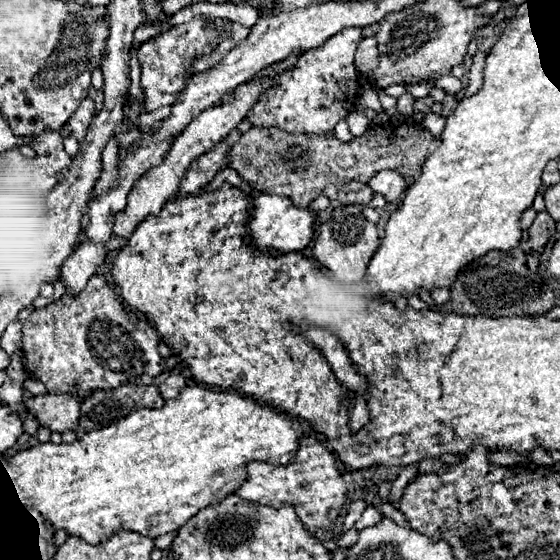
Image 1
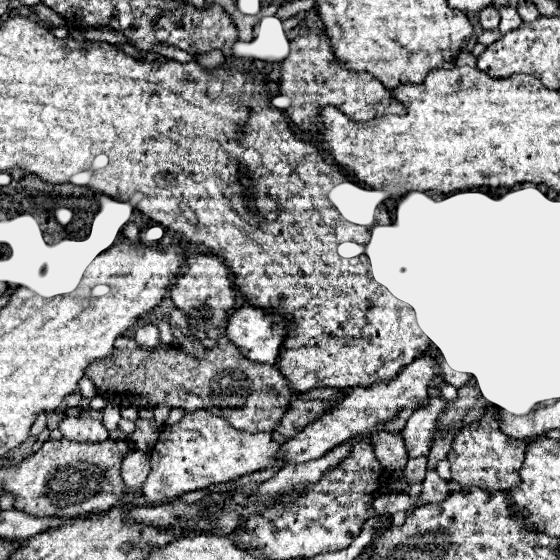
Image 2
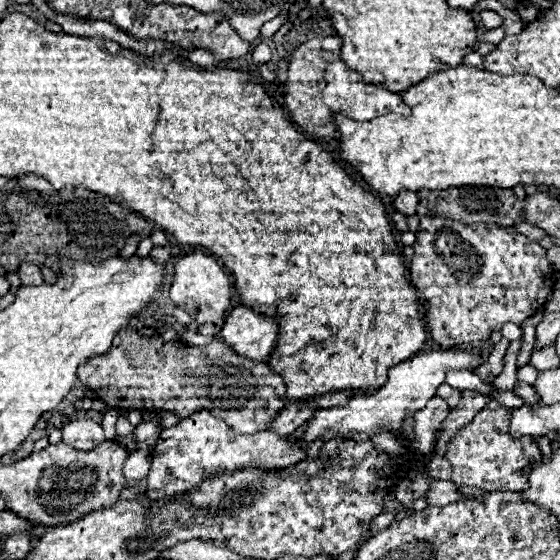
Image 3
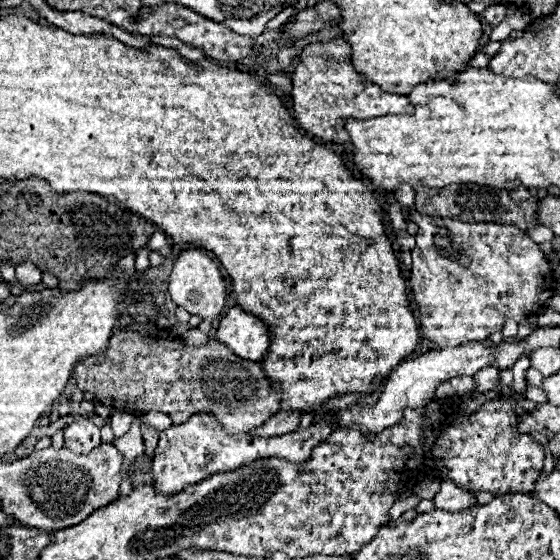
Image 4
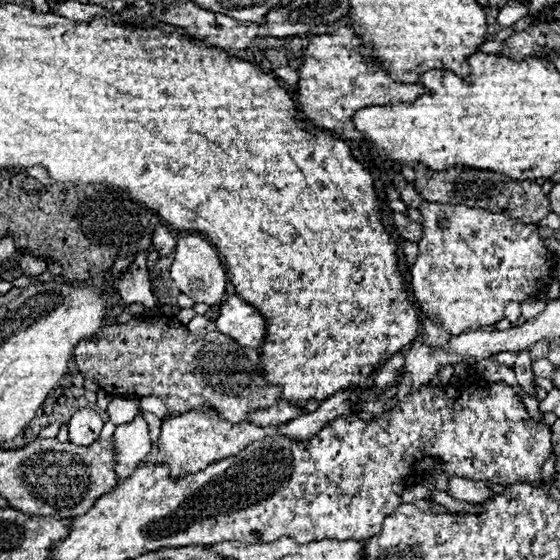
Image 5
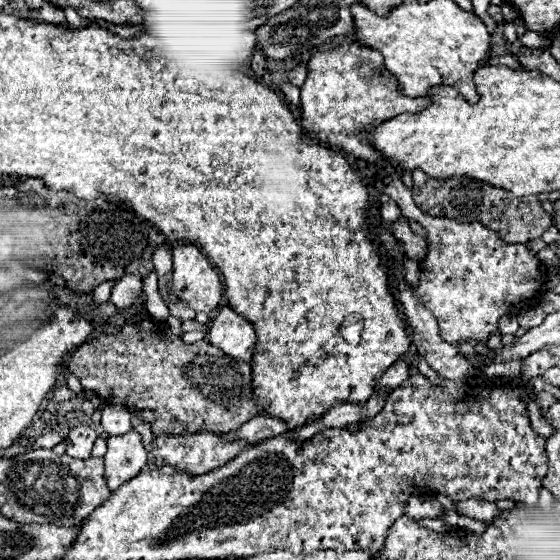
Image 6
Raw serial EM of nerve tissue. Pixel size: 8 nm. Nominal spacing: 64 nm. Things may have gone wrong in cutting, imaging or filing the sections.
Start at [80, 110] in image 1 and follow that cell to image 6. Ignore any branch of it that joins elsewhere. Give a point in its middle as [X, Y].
[485, 512]

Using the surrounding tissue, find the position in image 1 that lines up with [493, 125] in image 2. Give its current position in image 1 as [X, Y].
[118, 487]

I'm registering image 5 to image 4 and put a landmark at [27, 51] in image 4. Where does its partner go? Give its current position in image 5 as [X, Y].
[28, 40]

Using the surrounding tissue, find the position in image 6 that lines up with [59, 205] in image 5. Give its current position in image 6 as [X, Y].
[57, 216]

